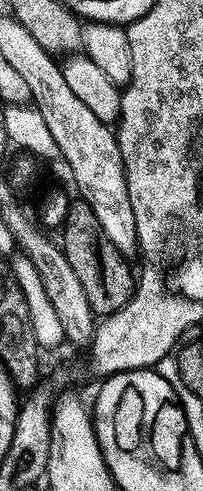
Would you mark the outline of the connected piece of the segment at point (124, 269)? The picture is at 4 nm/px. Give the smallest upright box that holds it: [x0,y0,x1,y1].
[61,198,137,317]

